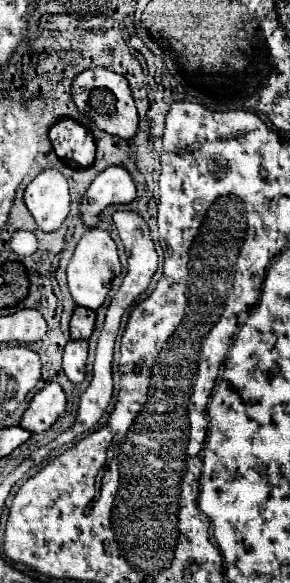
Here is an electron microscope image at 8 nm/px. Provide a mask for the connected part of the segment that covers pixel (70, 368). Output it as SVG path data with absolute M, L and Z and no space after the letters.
M70 340L64 348L64 372L70 382L80 384L84 380L84 368L86 368L86 356L88 356L88 342L86 340Z

